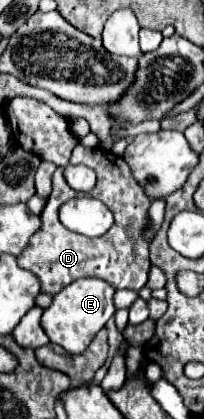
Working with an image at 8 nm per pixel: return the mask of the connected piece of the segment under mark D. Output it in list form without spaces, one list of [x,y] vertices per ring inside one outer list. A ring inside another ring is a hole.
[[[76,144],[70,156],[70,164],[86,164],[96,172],[96,186],[90,192],[76,192],[68,186],[64,178],[64,168],[58,168],[54,172],[52,180],[52,194],[42,210],[42,230],[34,234],[30,240],[30,246],[18,256],[18,266],[22,270],[32,272],[40,280],[40,292],[44,294],[58,294],[62,288],[66,288],[70,282],[80,280],[80,278],[102,278],[110,282],[116,290],[120,288],[130,288],[130,290],[140,290],[146,280],[148,280],[148,270],[150,270],[150,260],[148,260],[148,248],[150,240],[144,238],[146,224],[150,224],[148,218],[148,208],[152,204],[150,198],[146,198],[144,188],[136,182],[132,176],[128,164],[104,150],[92,150],[84,148],[82,144]],[[76,196],[90,196],[102,200],[114,214],[114,224],[108,230],[108,234],[100,238],[86,238],[80,234],[74,234],[62,226],[58,220],[58,208],[76,198]]]

